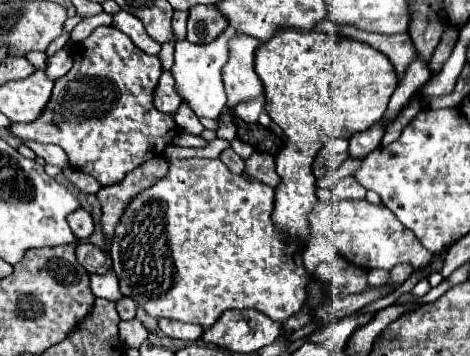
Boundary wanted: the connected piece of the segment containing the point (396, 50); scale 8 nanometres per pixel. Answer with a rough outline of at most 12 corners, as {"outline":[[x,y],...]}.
{"outline":[[323,20],[317,30],[345,34],[381,50],[399,78],[417,56],[409,34],[381,36]]}

